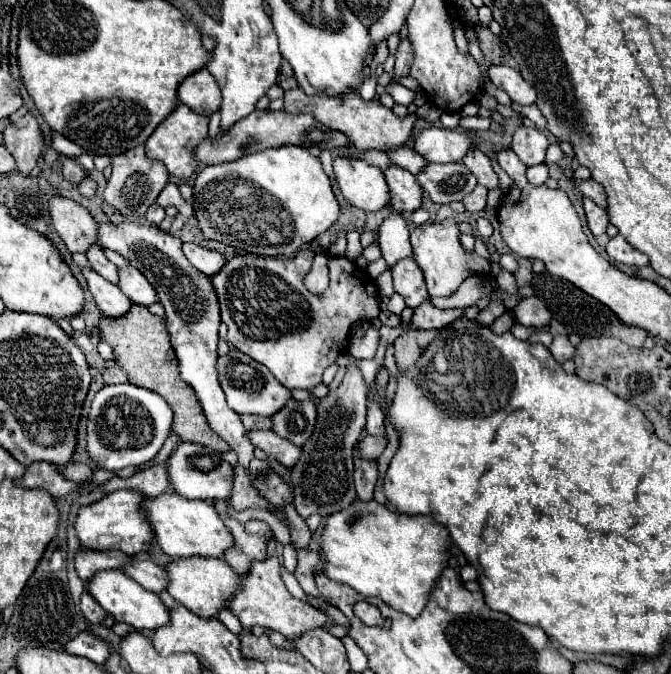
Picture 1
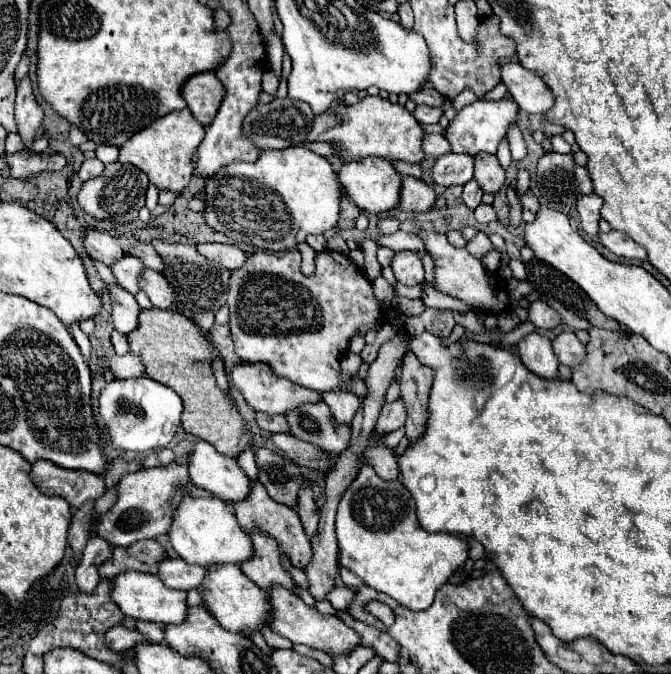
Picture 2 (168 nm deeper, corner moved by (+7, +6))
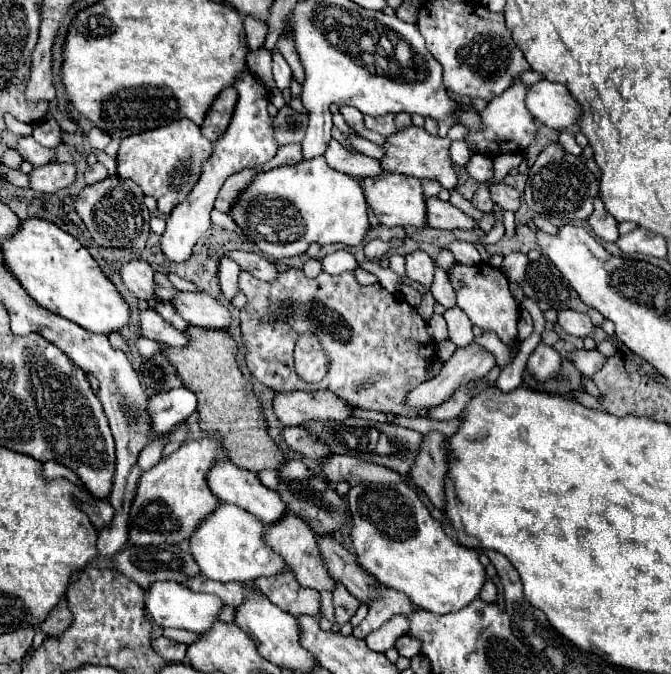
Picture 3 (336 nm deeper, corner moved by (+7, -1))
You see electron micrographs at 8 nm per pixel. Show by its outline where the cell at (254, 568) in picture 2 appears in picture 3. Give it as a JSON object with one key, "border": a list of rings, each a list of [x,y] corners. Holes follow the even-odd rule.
{"border":[[[282,574],[282,576],[270,576],[270,578],[258,578],[256,586],[262,590],[262,594],[280,606],[284,612],[292,616],[316,616],[320,610],[320,594],[312,588],[302,588],[294,574]]]}

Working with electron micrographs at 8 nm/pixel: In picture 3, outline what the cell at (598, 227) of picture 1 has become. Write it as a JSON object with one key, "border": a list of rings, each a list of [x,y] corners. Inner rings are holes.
{"border":[[[600,196],[596,198],[596,204],[594,204],[594,212],[592,216],[588,218],[588,224],[592,226],[594,234],[606,242],[616,242],[618,240],[618,222],[612,220],[612,216],[608,216]]]}

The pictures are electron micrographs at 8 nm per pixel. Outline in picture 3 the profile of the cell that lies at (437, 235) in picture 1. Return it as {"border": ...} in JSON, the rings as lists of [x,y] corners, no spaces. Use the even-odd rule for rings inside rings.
{"border":[[[484,262],[474,264],[474,266],[454,264],[450,268],[450,282],[456,292],[458,306],[468,314],[468,318],[472,320],[474,326],[480,326],[484,332],[496,332],[506,346],[516,346],[520,342],[518,328],[516,328],[520,306],[512,298],[510,288],[508,288],[508,280],[498,268],[484,264]]]}

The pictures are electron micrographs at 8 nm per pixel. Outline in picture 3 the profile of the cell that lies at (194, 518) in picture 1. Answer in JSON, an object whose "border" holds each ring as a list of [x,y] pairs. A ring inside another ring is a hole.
{"border":[[[220,504],[216,512],[200,524],[190,540],[190,552],[198,562],[202,574],[218,582],[250,582],[288,570],[288,564],[284,564],[282,556],[264,542],[264,524],[234,504]]]}

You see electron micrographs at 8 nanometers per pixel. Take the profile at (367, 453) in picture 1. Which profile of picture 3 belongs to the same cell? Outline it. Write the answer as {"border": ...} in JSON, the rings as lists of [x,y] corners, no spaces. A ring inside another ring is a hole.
{"border":[[[472,342],[464,348],[458,348],[452,358],[444,362],[440,374],[414,388],[408,394],[406,402],[416,408],[436,408],[444,404],[460,384],[488,374],[494,366],[496,358]]]}

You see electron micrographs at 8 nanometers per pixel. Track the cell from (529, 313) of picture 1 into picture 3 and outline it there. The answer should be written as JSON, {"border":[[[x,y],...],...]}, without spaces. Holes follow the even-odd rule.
{"border":[[[562,310],[558,314],[556,326],[572,336],[578,336],[578,338],[588,338],[596,332],[596,326],[592,324],[592,320],[586,314],[580,314],[574,310]]]}

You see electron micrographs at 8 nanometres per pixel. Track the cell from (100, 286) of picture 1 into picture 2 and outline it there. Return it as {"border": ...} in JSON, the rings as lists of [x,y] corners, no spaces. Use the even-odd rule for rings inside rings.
{"border":[[[108,285],[108,295],[112,303],[112,325],[116,331],[130,333],[138,325],[138,313],[140,307],[132,293],[118,285]]]}

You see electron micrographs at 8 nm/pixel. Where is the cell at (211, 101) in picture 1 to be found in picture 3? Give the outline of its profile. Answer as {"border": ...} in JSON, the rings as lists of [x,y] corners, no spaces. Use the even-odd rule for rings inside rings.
{"border":[[[230,86],[230,88],[220,92],[220,96],[214,100],[210,112],[204,118],[202,134],[210,142],[216,142],[224,134],[224,128],[228,128],[228,120],[232,118],[232,108],[234,106],[236,106],[236,92]]]}

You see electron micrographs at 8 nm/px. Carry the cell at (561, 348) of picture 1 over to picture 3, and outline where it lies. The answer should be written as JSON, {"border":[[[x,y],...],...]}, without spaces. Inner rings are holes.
{"border":[[[594,348],[594,350],[576,350],[570,360],[574,362],[574,366],[580,372],[584,372],[586,376],[592,376],[594,372],[598,372],[604,366],[606,356]]]}

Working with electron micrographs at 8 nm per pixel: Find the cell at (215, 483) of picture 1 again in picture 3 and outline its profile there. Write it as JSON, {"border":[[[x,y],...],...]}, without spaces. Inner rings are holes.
{"border":[[[220,460],[218,464],[214,464],[214,468],[208,472],[208,486],[212,488],[212,492],[228,504],[236,504],[252,514],[256,514],[258,520],[262,520],[264,524],[274,524],[278,522],[284,514],[288,514],[288,506],[284,504],[284,500],[280,498],[280,494],[276,490],[266,488],[258,474],[250,472],[250,470],[242,470],[238,466],[234,466],[230,460]]]}

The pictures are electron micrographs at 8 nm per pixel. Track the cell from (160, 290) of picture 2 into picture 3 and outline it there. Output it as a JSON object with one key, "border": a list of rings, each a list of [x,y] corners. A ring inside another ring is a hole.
{"border":[[[178,292],[172,304],[178,310],[178,314],[192,326],[224,330],[232,322],[230,310],[224,304],[220,304],[216,298],[212,298],[210,294]]]}

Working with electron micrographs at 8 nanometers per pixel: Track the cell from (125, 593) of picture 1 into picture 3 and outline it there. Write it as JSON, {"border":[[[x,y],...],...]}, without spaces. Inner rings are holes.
{"border":[[[156,582],[146,590],[146,612],[150,620],[162,628],[180,628],[192,632],[206,632],[218,620],[224,602],[212,594],[196,594],[180,582]]]}

